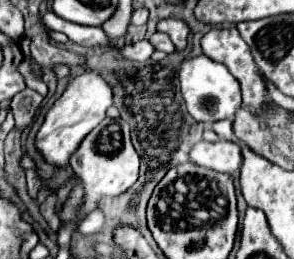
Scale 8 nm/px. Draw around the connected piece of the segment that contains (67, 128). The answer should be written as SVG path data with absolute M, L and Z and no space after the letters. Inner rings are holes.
M83 71L81 75L69 81L65 93L47 111L45 123L37 133L37 149L49 163L67 165L75 147L79 147L83 137L105 117L111 105L113 105L113 91L107 79L103 79L103 75L97 71Z

